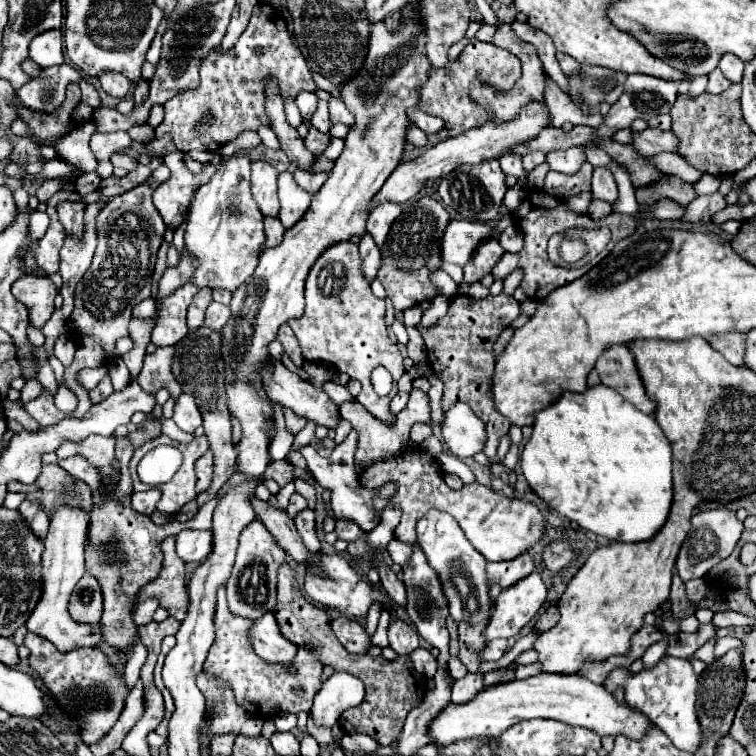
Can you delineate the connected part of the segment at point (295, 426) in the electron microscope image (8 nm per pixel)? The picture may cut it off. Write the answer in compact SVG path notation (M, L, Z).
M282 408L282 412L284 412L284 418L286 418L286 430L288 430L290 434L298 434L298 432L304 428L306 418L294 414L290 408Z

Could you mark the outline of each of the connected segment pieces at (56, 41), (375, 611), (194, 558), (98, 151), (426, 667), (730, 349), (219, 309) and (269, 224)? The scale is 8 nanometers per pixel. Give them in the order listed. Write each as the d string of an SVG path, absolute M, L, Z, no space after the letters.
M50 30L50 32L42 32L42 36L36 36L30 44L30 58L40 68L64 64L62 32L60 30Z
M372 604L368 612L368 616L366 618L366 626L365 626L365 629L370 637L374 634L377 628L380 613L381 608L379 604Z
M182 530L176 540L176 552L186 562L202 562L212 550L212 530Z
M125 131L118 132L96 132L90 138L90 148L98 158L98 174L102 178L112 176L112 164L110 164L110 156L112 152L129 148L132 144L132 139Z
M418 648L412 652L412 664L418 674L424 674L428 678L434 678L434 674L438 670L438 660L424 648Z
M730 332L722 336L708 336L706 342L718 350L730 364L734 366L746 366L744 364L744 350L746 350L746 334Z
M210 302L208 310L206 310L206 320L204 326L208 326L210 330L222 330L224 324L230 320L230 308L218 302Z
M266 218L264 220L264 232L266 232L264 248L270 248L270 246L276 246L278 242L282 242L282 236L286 230L278 218Z

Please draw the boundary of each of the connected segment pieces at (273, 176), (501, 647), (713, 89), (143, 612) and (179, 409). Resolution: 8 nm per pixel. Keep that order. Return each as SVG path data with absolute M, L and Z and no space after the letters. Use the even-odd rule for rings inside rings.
M268 162L252 164L252 196L258 200L264 216L278 216L278 194L276 194L278 170Z
M492 640L481 654L481 662L500 660L502 654L506 652L506 646L508 646L508 640Z
M716 68L716 70L708 76L706 92L710 92L710 94L720 94L720 92L724 92L728 86L730 86L730 82L728 82L728 80L722 76L722 72Z
M148 598L148 600L140 602L140 604L138 604L138 608L136 608L136 614L134 614L136 624L138 624L138 626L148 624L148 622L152 620L152 616L154 616L154 612L156 612L156 608L158 608L158 606L160 606L160 604L158 604L158 600L156 600L156 598Z
M180 394L180 398L174 404L174 416L172 420L176 426L184 432L194 432L202 424L202 416L198 412L198 406L190 394Z

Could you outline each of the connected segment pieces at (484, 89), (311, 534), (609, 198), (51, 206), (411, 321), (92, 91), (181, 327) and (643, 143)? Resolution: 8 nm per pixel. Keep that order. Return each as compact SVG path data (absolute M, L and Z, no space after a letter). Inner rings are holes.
M510 24L498 26L498 30L496 30L496 34L494 34L494 38L492 38L492 44L498 46L498 48L504 48L504 50L508 50L510 54L514 54L514 56L520 58L520 62L522 62L522 76L520 76L518 84L514 84L514 88L510 88L510 90L502 90L502 88L494 88L494 86L490 88L488 84L484 84L484 82L480 82L480 80L474 80L474 82L470 84L470 92L472 92L470 96L472 96L482 108L486 108L486 110L490 112L490 120L492 120L492 122L510 122L510 120L514 120L514 112L520 112L526 104L530 104L530 102L540 102L540 104L544 104L544 68L542 68L542 60L538 58L536 48L534 48L532 44L520 40L520 38L512 32L512 26L510 26Z
M304 510L302 514L296 516L294 522L296 522L298 534L302 536L306 548L312 550L312 552L320 552L322 550L322 544L320 544L318 536L316 536L316 524L314 524L316 522L316 516L314 516L314 512L312 510Z
M602 166L602 168L594 168L594 176L592 176L592 196L598 200L608 202L610 206L614 206L616 198L618 198L618 188L614 182L612 172Z
M58 192L46 202L48 204L46 212L50 216L50 226L48 226L46 236L40 240L40 244L38 244L36 252L34 252L34 258L36 258L38 266L44 268L48 274L58 272L58 260L60 260L58 252L62 248L62 240L66 238L64 228L62 228L62 224L58 220L58 214L56 214L56 204L62 202L62 200L68 200L68 192Z
M412 306L408 310L404 310L404 324L406 326L416 326L422 318L422 308L420 306Z
M82 80L82 86L80 86L80 90L82 90L82 102L90 104L92 108L98 108L98 106L100 106L100 96L98 96L96 88L94 88L90 82Z
M188 282L182 288L178 288L172 296L162 300L160 318L156 328L152 330L152 344L156 348L174 346L186 336L186 310L196 292L198 288L194 288L194 284Z
M646 128L644 132L634 134L632 144L640 154L656 156L660 152L678 152L678 138L672 132L662 132L658 128Z

